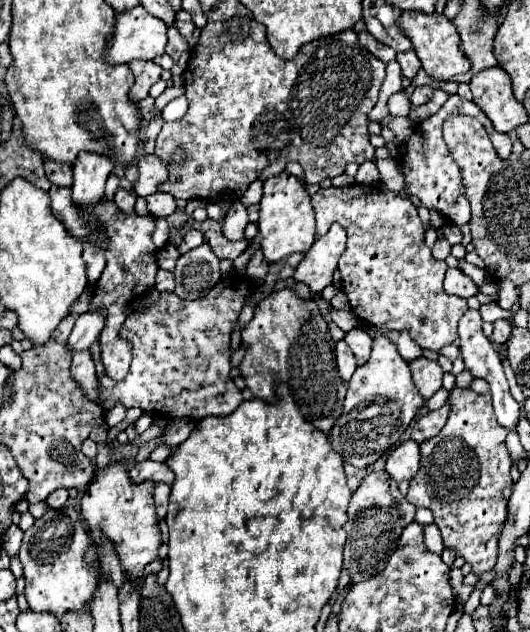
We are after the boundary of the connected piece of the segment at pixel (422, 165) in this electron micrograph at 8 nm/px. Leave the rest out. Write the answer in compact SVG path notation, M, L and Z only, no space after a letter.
M451 94L449 100L441 106L441 110L433 116L429 116L427 120L419 122L415 126L415 132L411 134L411 138L405 142L405 152L399 160L401 164L401 172L405 176L405 192L419 198L421 204L427 210L437 210L439 214L447 216L455 226L463 226L469 222L469 202L463 196L463 184L461 184L461 174L459 174L459 166L455 164L455 160L451 158L447 144L441 136L441 126L443 122L449 118L449 114L469 114L475 116L487 130L495 152L499 154L499 158L507 158L511 154L511 140L507 134L499 134L493 130L491 120L483 114L483 110L475 104L475 102L467 102L463 100L459 94Z

